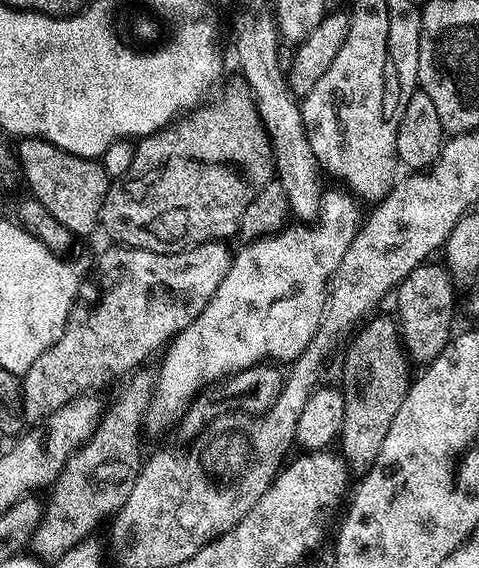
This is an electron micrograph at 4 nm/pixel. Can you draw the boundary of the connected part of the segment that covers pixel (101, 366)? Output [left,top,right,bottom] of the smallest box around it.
[22,239,233,423]

